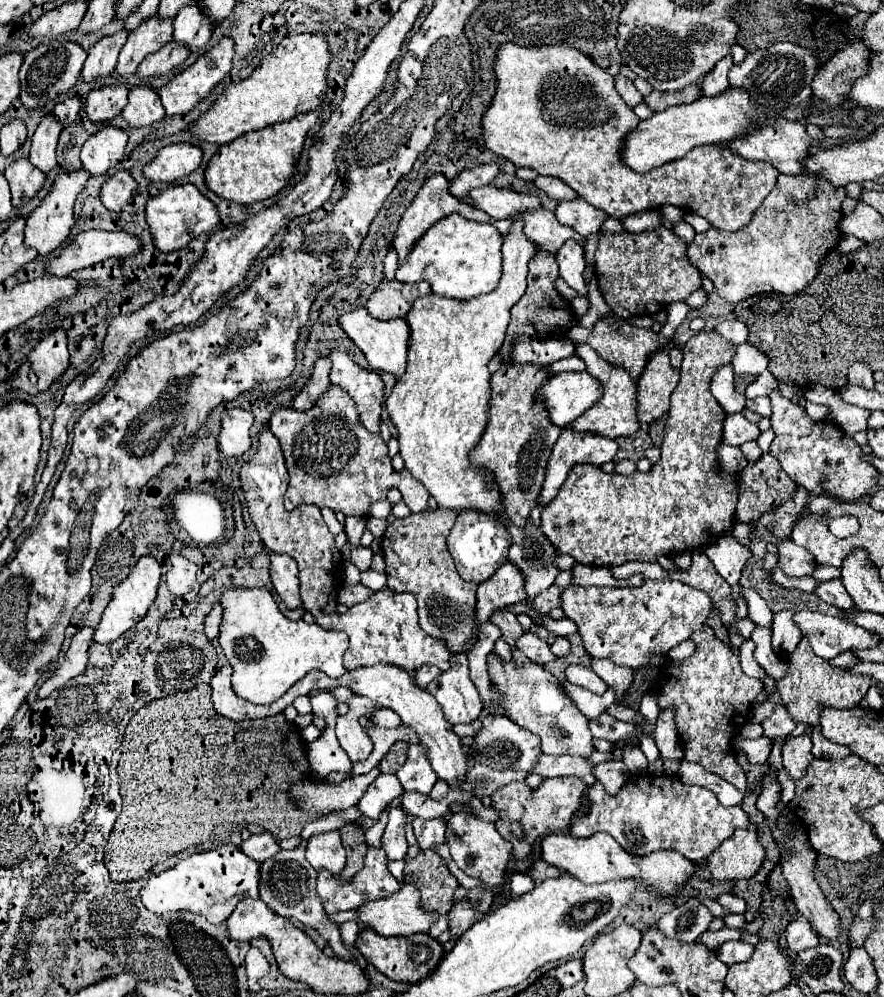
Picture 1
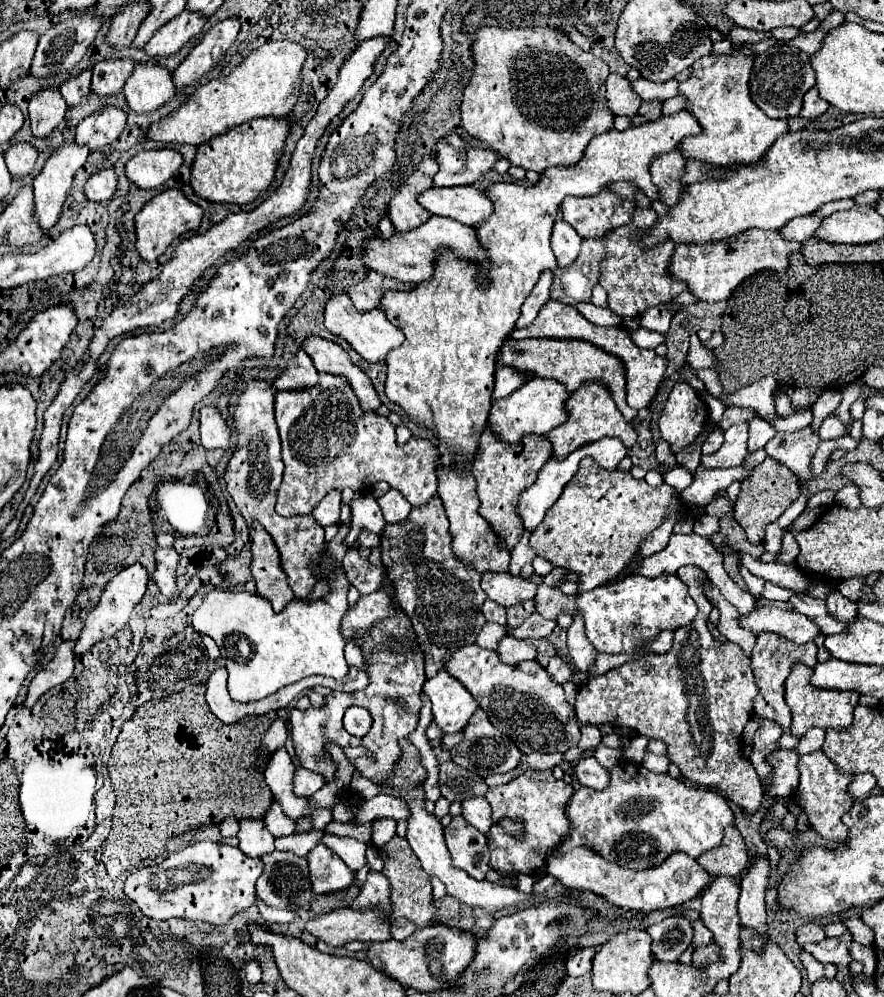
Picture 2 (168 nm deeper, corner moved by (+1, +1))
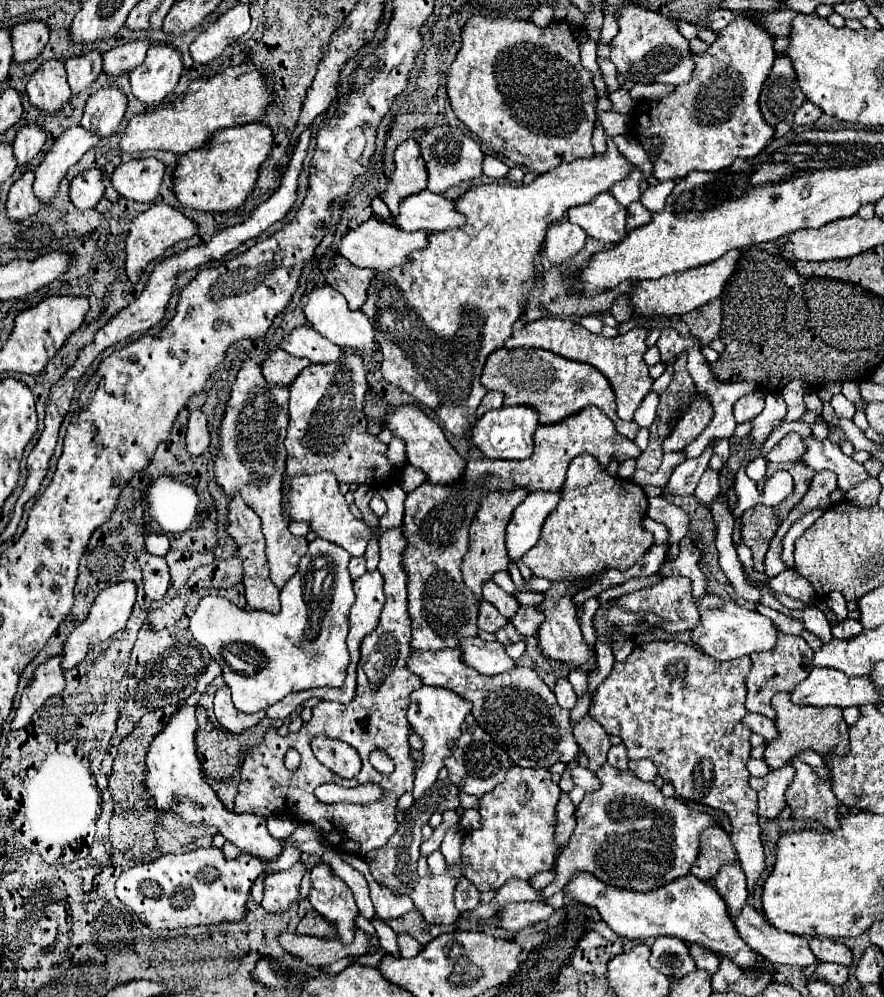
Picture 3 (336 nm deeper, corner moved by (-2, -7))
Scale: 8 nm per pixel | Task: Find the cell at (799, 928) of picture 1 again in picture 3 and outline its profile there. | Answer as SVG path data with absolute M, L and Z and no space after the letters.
M811 938L809 946L821 962L835 962L843 966L851 964L851 950L841 942L833 942L829 938Z

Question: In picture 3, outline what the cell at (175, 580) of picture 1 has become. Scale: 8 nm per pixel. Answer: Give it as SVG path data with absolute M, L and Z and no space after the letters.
M141 554L139 558L141 570L143 570L143 582L145 582L145 594L151 600L161 600L167 594L169 588L169 566L163 556L155 554Z

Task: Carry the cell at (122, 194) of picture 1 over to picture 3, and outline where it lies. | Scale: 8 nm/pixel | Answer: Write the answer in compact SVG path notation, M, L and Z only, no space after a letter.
M87 170L81 172L73 182L71 182L71 202L85 210L85 208L95 208L97 202L103 198L105 186L101 178L101 170Z

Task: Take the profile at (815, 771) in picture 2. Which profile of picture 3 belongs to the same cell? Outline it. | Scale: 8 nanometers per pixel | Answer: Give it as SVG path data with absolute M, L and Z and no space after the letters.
M791 760L797 774L787 790L787 802L795 820L809 824L819 824L825 830L837 830L839 824L839 806L831 784L817 776L817 772L801 762Z

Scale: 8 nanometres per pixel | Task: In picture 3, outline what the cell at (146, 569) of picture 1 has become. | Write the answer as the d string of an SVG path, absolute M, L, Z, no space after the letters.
M125 580L125 582L119 582L119 584L113 584L105 590L99 592L99 596L95 598L93 606L91 606L91 612L87 616L87 620L83 624L79 624L67 638L65 642L65 652L63 652L63 662L61 666L65 670L69 668L75 668L87 654L89 646L93 642L101 642L101 640L107 640L111 638L115 632L123 630L131 612L133 612L133 606L135 606L135 600L137 600L137 586L131 582L131 580Z

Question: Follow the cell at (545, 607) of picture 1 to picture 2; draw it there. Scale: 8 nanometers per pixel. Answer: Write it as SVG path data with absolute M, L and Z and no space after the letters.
M530 600L530 602L520 602L518 606L510 606L510 608L508 608L508 626L510 626L510 628L520 626L532 612L534 612L534 600Z

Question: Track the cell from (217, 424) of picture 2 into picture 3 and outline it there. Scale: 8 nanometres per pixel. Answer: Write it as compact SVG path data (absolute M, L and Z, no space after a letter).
M193 410L189 416L189 424L187 424L187 450L193 456L199 456L203 452L209 450L211 446L211 434L209 434L209 426L207 426L207 416L203 414L203 410Z

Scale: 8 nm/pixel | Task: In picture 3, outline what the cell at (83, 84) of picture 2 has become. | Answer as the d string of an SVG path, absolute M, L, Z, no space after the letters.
M93 50L81 58L71 58L65 62L67 80L73 94L81 94L93 86L93 82L101 74L101 60L101 54Z

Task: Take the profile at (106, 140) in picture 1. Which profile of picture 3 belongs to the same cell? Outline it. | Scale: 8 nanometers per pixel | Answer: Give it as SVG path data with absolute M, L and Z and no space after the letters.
M103 88L89 96L81 126L95 132L101 138L113 136L121 128L121 120L127 112L127 98L117 88Z

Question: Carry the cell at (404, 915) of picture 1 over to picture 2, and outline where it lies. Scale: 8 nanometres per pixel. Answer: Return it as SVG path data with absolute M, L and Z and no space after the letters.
M352 908L346 910L332 910L326 916L310 918L304 926L312 936L326 942L328 946L344 946L346 942L358 940L358 942L384 942L390 940L390 924L388 918L380 918L376 912L358 912Z

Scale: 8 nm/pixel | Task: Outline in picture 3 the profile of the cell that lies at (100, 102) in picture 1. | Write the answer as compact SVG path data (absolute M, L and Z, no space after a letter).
M131 40L115 46L113 50L103 54L103 72L109 78L129 74L135 66L139 66L149 48L147 40Z

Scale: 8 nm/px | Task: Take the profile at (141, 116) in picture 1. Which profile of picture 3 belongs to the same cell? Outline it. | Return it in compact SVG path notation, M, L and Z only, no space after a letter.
M151 46L141 66L131 74L131 92L143 104L159 104L179 82L183 64L177 50L169 46Z

